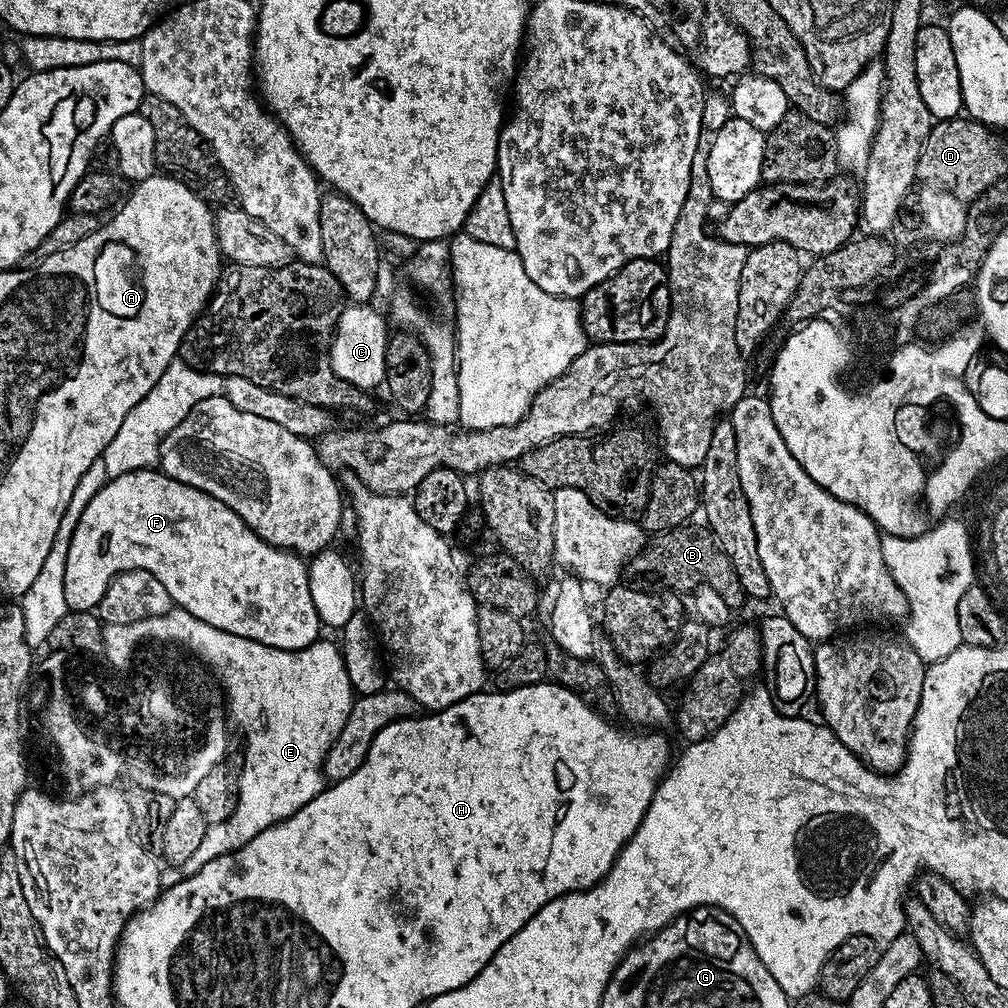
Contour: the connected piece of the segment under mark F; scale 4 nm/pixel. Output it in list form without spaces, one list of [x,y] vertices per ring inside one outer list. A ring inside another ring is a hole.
[[[155,467],[139,468],[113,476],[94,494],[82,510],[73,536],[65,568],[65,606],[69,612],[90,612],[118,574],[146,570],[166,586],[173,605],[185,608],[194,618],[202,618],[218,630],[262,642],[287,652],[297,652],[322,636],[318,612],[310,598],[308,564],[297,553],[267,544],[230,506],[194,486],[186,486]]]

